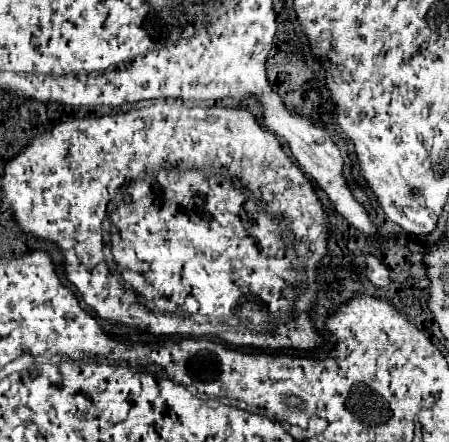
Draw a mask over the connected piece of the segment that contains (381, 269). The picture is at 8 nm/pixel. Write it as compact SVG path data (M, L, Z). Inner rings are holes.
M368 256L368 266L366 266L366 274L368 274L368 280L376 286L376 288L386 288L390 284L390 278L388 278L388 270L386 266L376 258L376 256Z

